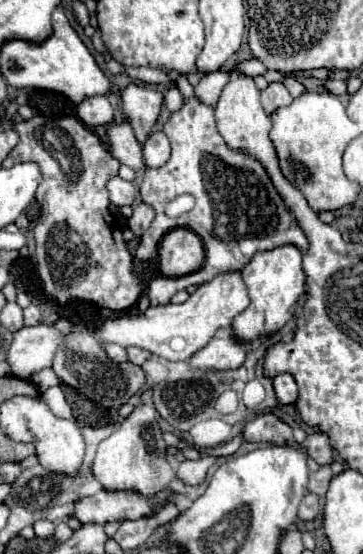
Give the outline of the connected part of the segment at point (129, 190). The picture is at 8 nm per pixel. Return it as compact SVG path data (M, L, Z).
M115 176L115 178L111 178L109 182L107 182L107 192L109 192L109 200L115 204L115 206L125 206L125 204L133 204L133 200L135 200L135 186L133 186L133 182L129 182L129 180L123 180L123 178L119 178L119 176Z

